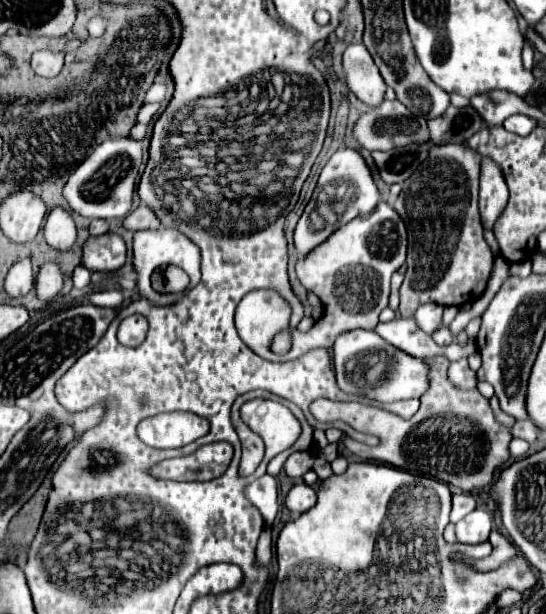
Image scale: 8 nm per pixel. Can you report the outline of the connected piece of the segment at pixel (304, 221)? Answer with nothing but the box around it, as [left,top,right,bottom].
[295,212,331,254]

